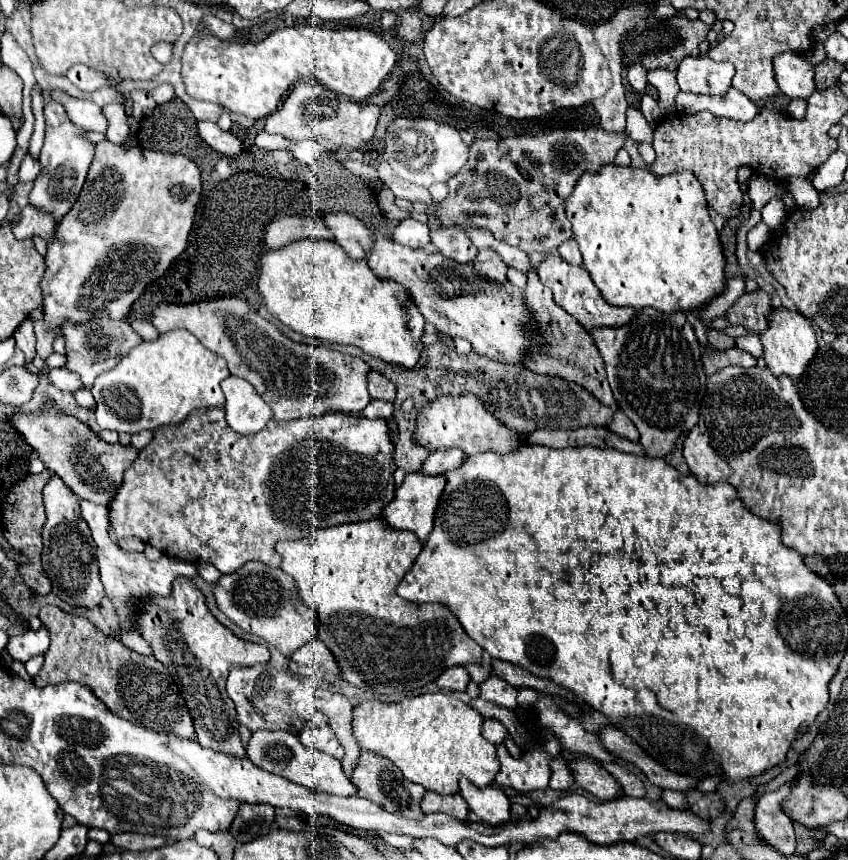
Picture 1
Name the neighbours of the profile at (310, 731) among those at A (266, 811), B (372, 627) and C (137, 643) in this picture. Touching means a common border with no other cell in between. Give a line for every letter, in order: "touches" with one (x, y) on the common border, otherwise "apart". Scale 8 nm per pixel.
A: apart
B: apart
C: apart

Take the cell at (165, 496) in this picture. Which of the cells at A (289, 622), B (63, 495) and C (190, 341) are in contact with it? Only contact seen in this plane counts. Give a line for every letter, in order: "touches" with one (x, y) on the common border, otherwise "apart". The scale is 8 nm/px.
A: touches (253, 560)
B: apart
C: touches (188, 415)

